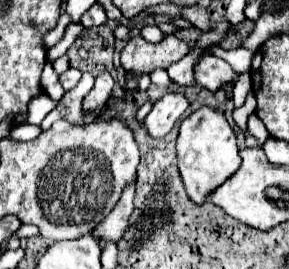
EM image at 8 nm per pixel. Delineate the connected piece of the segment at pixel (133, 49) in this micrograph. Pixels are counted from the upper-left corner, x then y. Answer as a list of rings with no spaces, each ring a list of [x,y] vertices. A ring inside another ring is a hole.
[[[174,33],[164,35],[162,41],[150,43],[142,37],[128,39],[126,47],[122,49],[122,67],[134,73],[150,73],[156,67],[166,69],[170,63],[182,59],[188,53],[188,45],[180,41]]]

